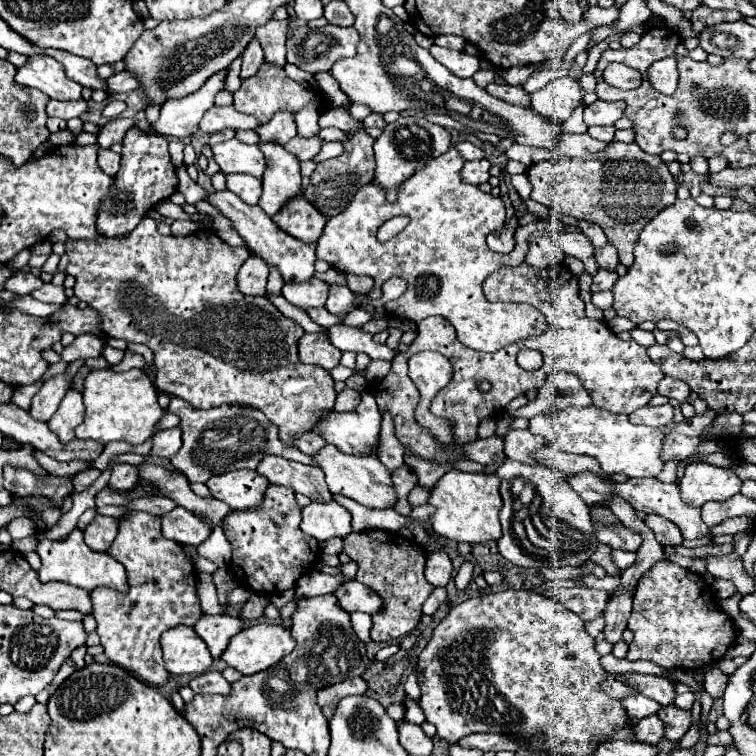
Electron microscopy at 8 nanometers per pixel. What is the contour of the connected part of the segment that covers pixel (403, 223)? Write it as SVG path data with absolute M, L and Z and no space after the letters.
M400 216L400 218L390 218L388 222L384 222L382 226L380 226L380 230L378 230L378 238L382 240L382 242L386 242L386 240L390 240L392 236L396 236L396 234L400 234L406 226L408 226L408 218L406 216Z

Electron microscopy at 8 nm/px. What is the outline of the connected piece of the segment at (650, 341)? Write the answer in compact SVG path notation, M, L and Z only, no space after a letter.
M634 328L630 334L632 334L632 340L636 340L636 342L638 342L640 346L644 346L644 348L650 348L650 346L656 344L652 332L644 332L644 330L640 330L640 328Z

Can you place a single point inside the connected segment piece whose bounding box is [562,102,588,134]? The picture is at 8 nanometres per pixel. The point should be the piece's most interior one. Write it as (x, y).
(575, 124)

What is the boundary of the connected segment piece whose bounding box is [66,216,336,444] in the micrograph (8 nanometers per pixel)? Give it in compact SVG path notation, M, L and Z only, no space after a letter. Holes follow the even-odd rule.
M144 216L142 222L138 224L138 228L134 228L130 234L124 234L124 236L118 236L118 238L98 236L96 240L66 240L66 254L70 256L70 264L68 264L66 272L76 278L74 296L78 296L78 300L88 302L90 308L100 312L104 334L108 334L112 338L122 338L126 342L142 342L154 352L154 368L158 370L158 374L154 378L154 384L158 384L156 388L160 392L170 394L170 396L178 396L178 398L190 402L194 408L200 408L200 410L216 408L220 404L248 404L252 408L258 408L280 428L280 438L288 444L292 444L292 438L296 434L308 432L316 424L318 414L312 414L312 412L324 412L324 410L334 408L336 392L334 392L332 376L323 368L310 368L310 366L306 366L298 360L298 340L304 334L304 328L300 324L296 324L294 320L286 318L268 298L264 298L264 296L252 296L250 298L250 296L244 296L244 294L238 292L236 282L234 282L232 262L234 262L234 258L248 258L250 256L248 248L228 246L226 242L222 242L216 236L214 230L196 230L194 234L188 234L188 236L162 236L156 230L154 218ZM168 314L172 314L176 318L172 322L174 324L172 328L168 328Z

